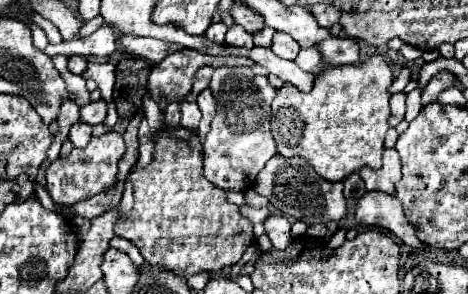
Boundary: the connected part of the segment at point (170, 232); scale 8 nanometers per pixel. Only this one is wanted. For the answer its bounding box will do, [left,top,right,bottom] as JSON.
[116,126,254,276]

